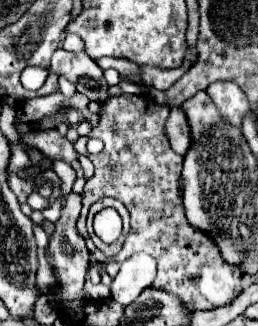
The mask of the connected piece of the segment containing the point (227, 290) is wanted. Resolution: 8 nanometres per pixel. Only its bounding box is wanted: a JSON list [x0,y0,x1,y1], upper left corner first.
[74,94,242,310]

